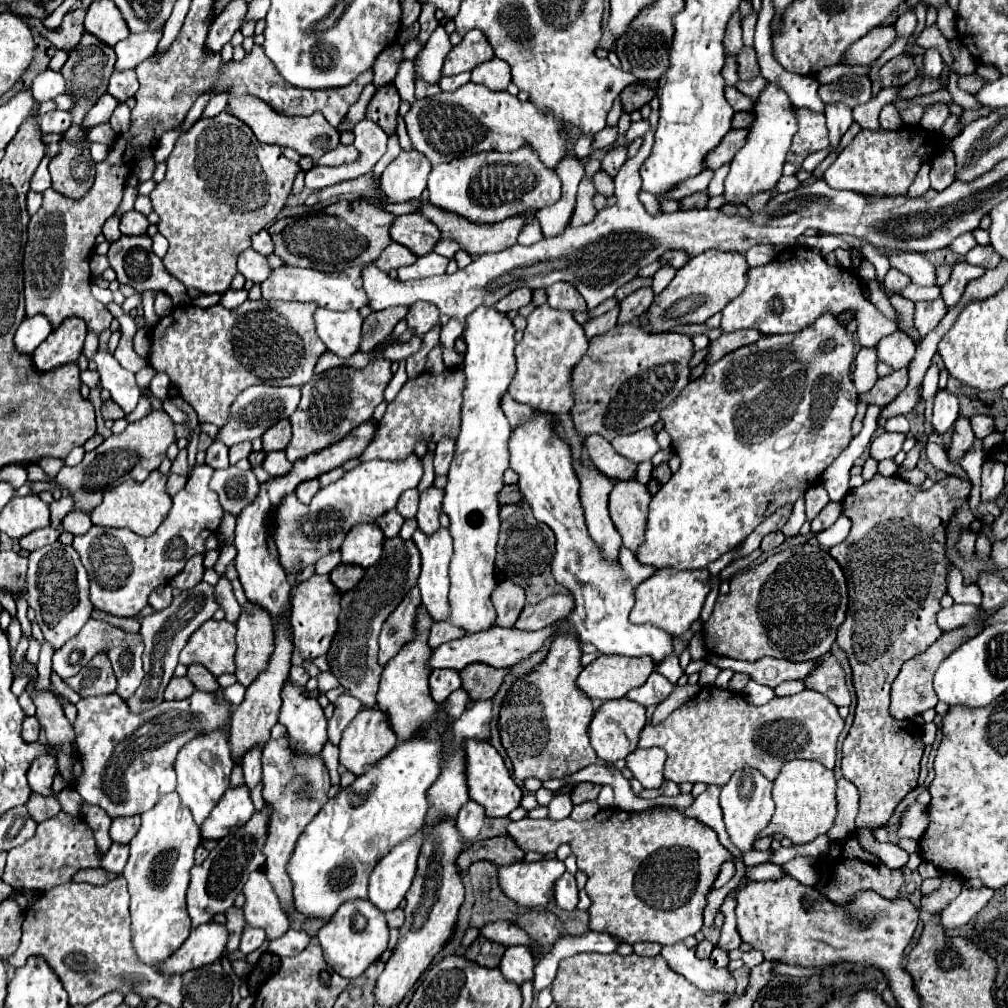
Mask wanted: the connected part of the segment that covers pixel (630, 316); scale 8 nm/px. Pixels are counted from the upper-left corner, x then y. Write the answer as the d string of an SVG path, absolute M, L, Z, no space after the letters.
M644 287L644 289L634 291L630 297L626 297L626 299L620 303L618 325L636 321L636 319L652 305L652 301L654 301L654 293L652 293L650 287Z

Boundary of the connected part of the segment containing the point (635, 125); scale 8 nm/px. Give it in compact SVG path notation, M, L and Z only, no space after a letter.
M648 120L632 122L628 131L625 133L625 138L628 141L633 141L638 137L642 137L649 129L650 123Z

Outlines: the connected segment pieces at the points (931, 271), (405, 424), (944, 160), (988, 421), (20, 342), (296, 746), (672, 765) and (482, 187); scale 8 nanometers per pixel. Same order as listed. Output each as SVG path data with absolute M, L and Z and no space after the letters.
M894 251L888 253L888 261L894 269L898 269L900 273L908 275L912 283L926 287L926 285L934 285L936 283L936 269L932 263L928 263L928 259L920 253L906 253L906 251Z
M444 369L440 375L422 373L416 379L408 379L396 399L388 405L386 415L378 423L374 437L366 451L358 457L360 461L370 459L386 459L400 461L406 459L416 441L434 441L438 443L442 437L458 437L460 431L460 407L462 407L462 391L464 391L464 369Z
M950 149L940 151L934 161L932 161L932 171L930 171L930 181L934 191L944 191L952 181L954 181L954 155Z
M974 415L974 417L970 417L970 423L972 423L974 435L978 439L984 439L986 435L990 435L994 431L994 419L988 415Z
M44 315L24 319L14 335L16 351L20 351L22 355L34 353L34 349L50 335L50 331L52 331L52 327Z
M286 681L282 687L280 723L288 729L294 751L316 755L328 741L326 717L314 697L306 697L302 687Z
M702 687L688 703L678 707L658 725L646 725L638 747L662 747L668 753L664 775L674 783L714 783L726 785L740 767L756 767L774 781L786 761L812 759L826 769L834 769L836 741L844 729L838 715L824 695L804 689L790 697L774 697L760 707L746 705L742 695L720 687Z
M530 147L512 153L486 151L432 167L428 175L428 201L434 207L456 213L470 223L498 223L526 209L542 209L560 199L560 179L546 169Z

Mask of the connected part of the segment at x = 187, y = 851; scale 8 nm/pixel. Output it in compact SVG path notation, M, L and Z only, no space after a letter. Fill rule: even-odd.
M178 793L164 795L150 811L142 815L142 827L130 841L130 859L124 867L124 879L128 881L130 893L130 915L132 915L132 943L138 957L146 965L168 959L176 947L180 947L190 935L190 917L186 911L186 887L190 881L190 869L194 865L194 851L200 845L200 829L192 819L192 813L180 803Z

